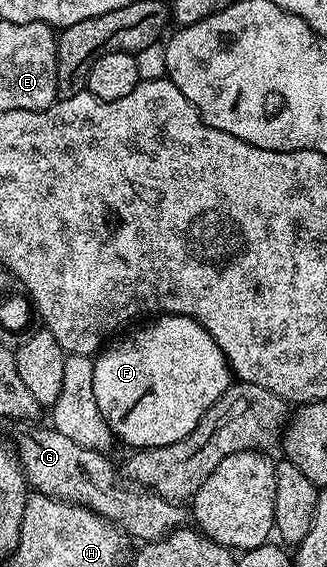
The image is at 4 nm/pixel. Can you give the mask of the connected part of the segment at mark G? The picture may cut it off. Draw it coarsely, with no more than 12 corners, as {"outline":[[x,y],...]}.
{"outline":[[53,426],[16,439],[27,485],[138,542],[187,523],[175,501],[114,481],[110,456]]}

